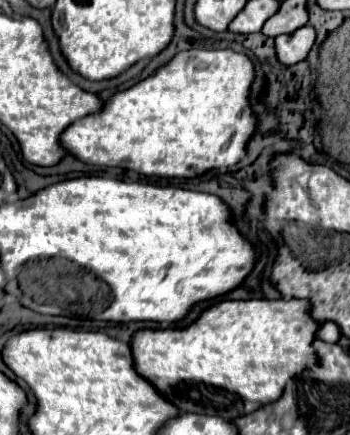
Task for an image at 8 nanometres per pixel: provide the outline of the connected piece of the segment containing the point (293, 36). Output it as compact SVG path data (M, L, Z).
M305 25L289 35L279 35L275 37L275 55L277 61L285 67L291 67L299 61L303 61L313 47L315 41L315 29Z

